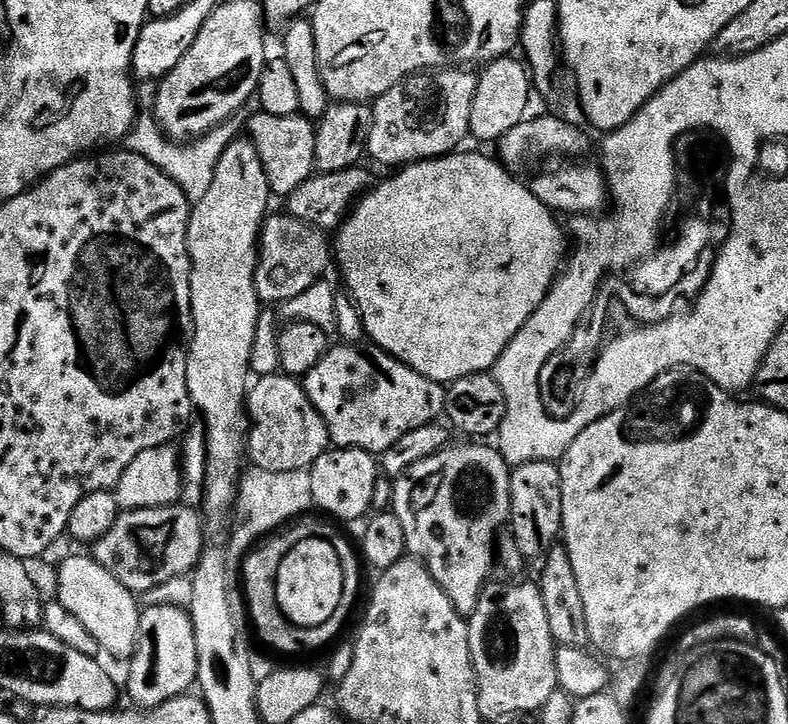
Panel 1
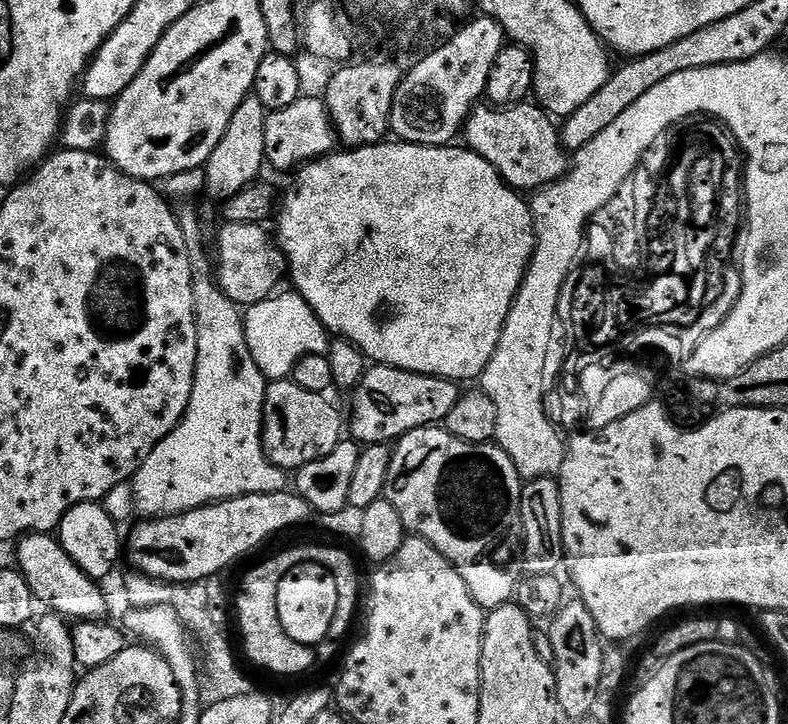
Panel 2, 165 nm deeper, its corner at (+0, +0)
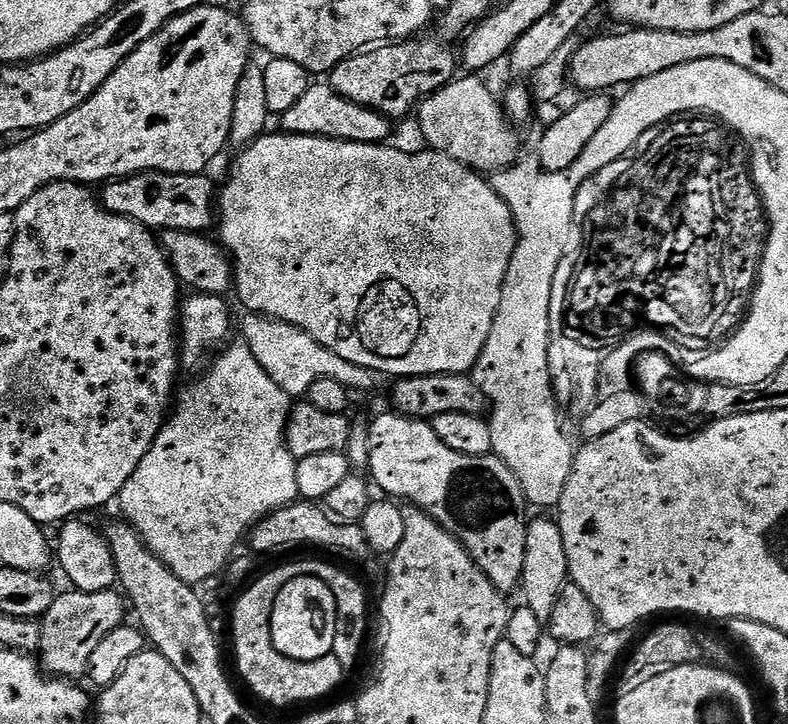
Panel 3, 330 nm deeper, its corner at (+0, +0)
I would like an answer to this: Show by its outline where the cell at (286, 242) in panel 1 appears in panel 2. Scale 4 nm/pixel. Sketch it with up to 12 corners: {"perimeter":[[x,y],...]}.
{"perimeter":[[225,223],[214,276],[247,308],[279,289],[284,253],[261,224]]}

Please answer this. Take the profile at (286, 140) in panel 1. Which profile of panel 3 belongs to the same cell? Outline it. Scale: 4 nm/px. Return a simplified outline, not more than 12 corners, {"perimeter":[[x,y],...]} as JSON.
{"perimeter":[[328,82],[279,120],[290,136],[383,144],[388,117],[342,98]]}

